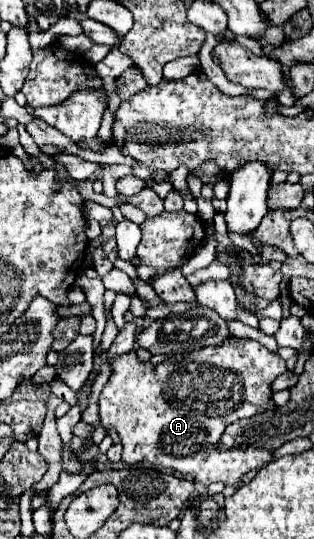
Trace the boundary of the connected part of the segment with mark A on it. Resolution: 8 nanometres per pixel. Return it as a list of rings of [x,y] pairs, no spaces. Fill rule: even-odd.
[[[244,337],[226,339],[226,343],[218,347],[204,347],[200,349],[200,355],[196,359],[188,359],[184,355],[168,357],[156,367],[152,363],[140,363],[136,359],[136,353],[120,355],[116,357],[112,375],[100,393],[100,427],[106,431],[110,427],[116,429],[122,439],[122,461],[126,465],[152,463],[158,467],[172,469],[180,475],[192,475],[194,483],[200,483],[204,487],[214,481],[220,481],[224,485],[240,485],[242,477],[248,471],[270,463],[274,459],[274,451],[258,447],[256,453],[246,453],[242,449],[240,453],[206,453],[206,447],[218,445],[224,427],[234,423],[234,419],[264,413],[272,401],[270,383],[284,371],[284,359],[270,353],[258,341]]]

